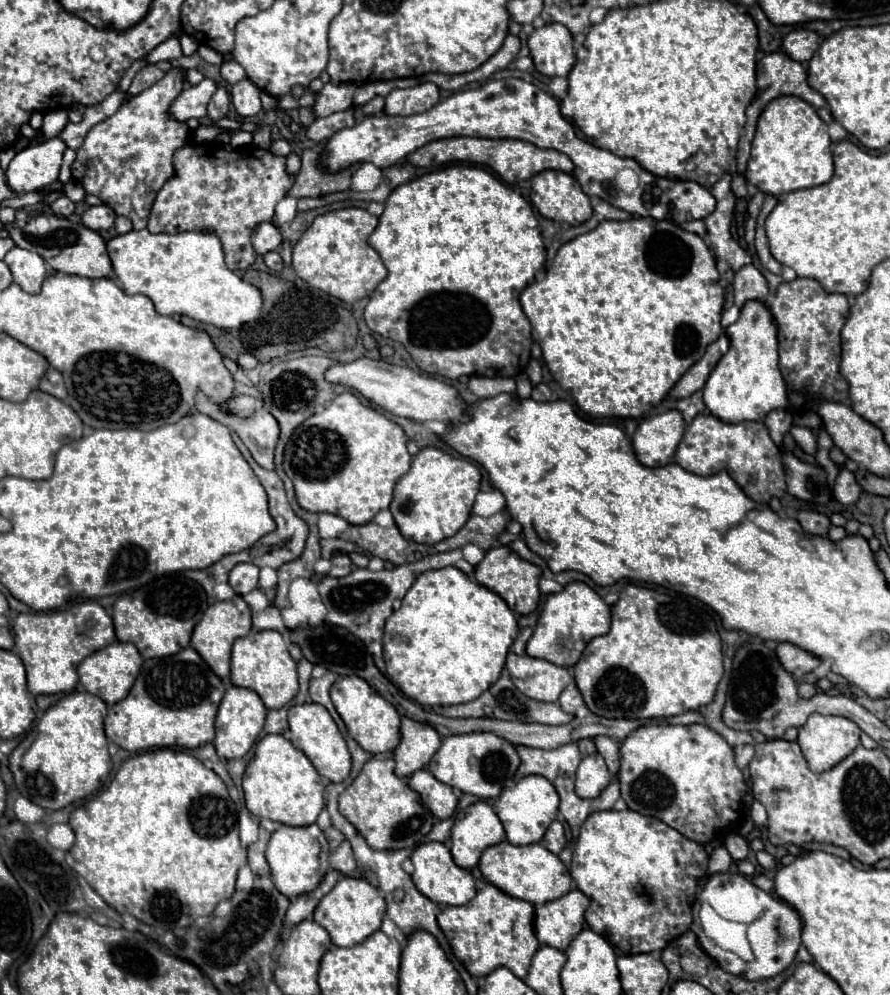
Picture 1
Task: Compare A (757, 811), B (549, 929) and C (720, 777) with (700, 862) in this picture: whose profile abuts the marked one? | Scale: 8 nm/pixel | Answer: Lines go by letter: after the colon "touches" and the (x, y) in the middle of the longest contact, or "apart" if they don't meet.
A: apart
B: touches (588, 905)
C: touches (666, 824)

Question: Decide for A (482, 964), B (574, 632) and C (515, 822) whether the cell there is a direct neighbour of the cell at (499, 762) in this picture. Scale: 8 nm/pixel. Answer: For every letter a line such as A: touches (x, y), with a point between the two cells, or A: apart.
A: apart
B: apart
C: touches (504, 787)

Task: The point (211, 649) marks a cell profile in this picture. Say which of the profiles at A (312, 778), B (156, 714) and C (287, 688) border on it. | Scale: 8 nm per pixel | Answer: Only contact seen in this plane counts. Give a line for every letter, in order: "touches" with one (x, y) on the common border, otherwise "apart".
A: apart
B: touches (207, 664)
C: touches (231, 652)

